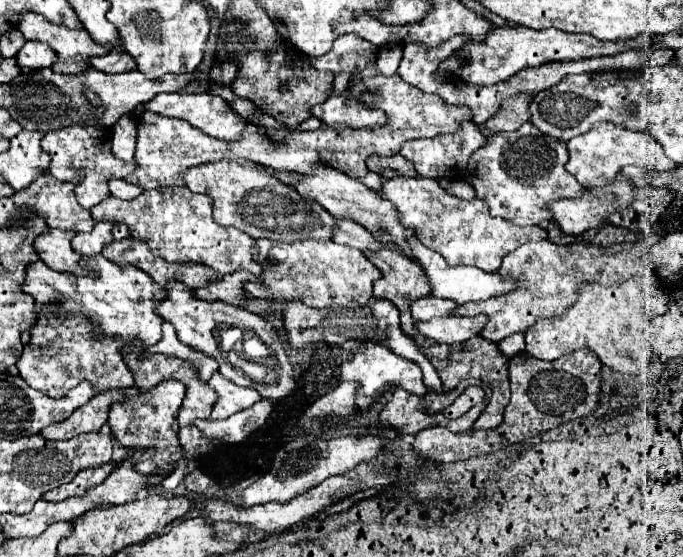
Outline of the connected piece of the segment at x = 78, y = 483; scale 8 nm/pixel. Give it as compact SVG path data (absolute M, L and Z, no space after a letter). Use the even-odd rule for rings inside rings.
M107 463L107 467L99 467L97 471L81 471L79 475L75 475L75 479L63 487L57 487L55 491L49 491L43 499L47 499L49 503L59 503L65 501L69 497L77 497L77 495L85 495L87 489L103 483L109 473L113 471L113 463Z

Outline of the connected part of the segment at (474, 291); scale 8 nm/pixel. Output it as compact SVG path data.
M411 239L411 249L413 249L415 259L421 263L425 275L429 277L431 287L433 287L431 295L435 295L435 297L455 299L459 305L465 305L465 303L471 303L471 301L485 301L485 299L491 299L491 297L499 297L499 295L505 295L505 293L515 289L513 279L509 275L501 275L499 271L485 273L485 271L475 269L475 267L465 267L465 265L451 267L451 265L447 265L445 259L437 251L431 251L419 239Z

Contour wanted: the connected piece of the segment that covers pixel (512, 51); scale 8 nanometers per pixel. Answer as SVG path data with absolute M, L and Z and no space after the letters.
M499 27L485 39L485 43L475 47L465 47L469 61L455 71L457 77L461 77L467 83L473 85L493 85L499 81L509 79L517 71L525 67L537 67L547 61L575 61L575 59L587 59L587 57L603 57L603 55L617 55L623 51L639 51L647 53L653 45L655 35L637 35L627 41L599 41L591 39L591 35L567 35L565 31L531 31L525 27Z

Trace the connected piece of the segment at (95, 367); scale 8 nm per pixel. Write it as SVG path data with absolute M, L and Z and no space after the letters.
M41 311L43 315L73 315L73 317L51 317L51 319L37 319L35 327L31 329L31 341L25 345L23 355L17 361L19 375L27 379L27 383L53 397L63 399L73 387L81 381L89 381L95 389L95 395L105 393L109 389L129 389L133 387L133 375L127 373L127 367L121 357L123 339L111 335L95 335L93 323L81 311L59 313L59 311Z

